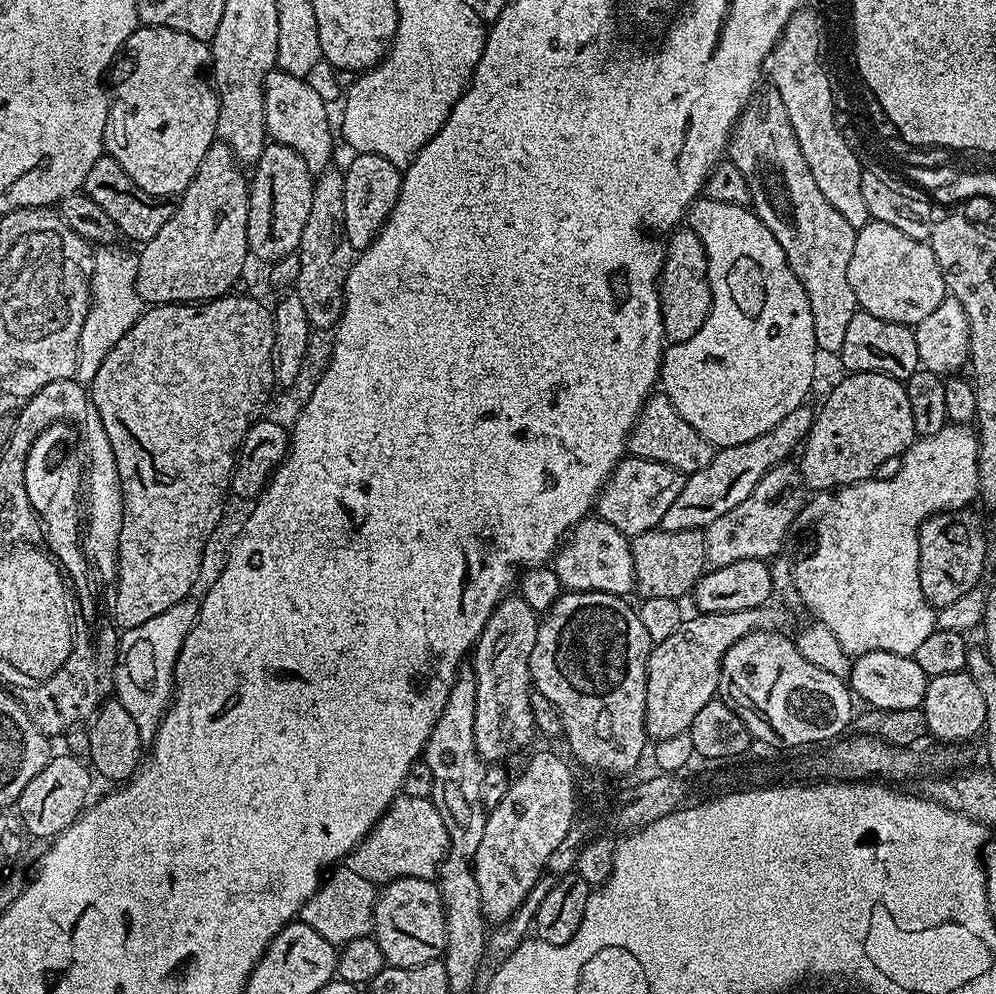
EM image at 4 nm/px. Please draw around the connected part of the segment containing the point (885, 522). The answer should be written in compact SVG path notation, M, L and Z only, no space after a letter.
M945 424L938 434L921 436L908 447L908 451L900 457L900 469L894 478L875 478L863 480L857 484L846 484L843 488L831 493L832 501L824 508L824 513L820 516L820 521L816 524L816 549L809 554L805 560L793 563L790 568L790 575L794 590L800 596L800 604L808 607L813 612L815 619L821 624L825 624L838 638L842 650L849 656L855 658L867 652L889 652L890 654L902 654L903 656L915 657L918 646L927 636L929 636L936 626L936 612L931 604L924 600L922 586L918 578L918 542L920 541L920 528L929 516L938 516L941 512L954 512L964 510L969 507L968 503L977 499L980 487L978 486L978 446L980 441L971 427L962 424Z

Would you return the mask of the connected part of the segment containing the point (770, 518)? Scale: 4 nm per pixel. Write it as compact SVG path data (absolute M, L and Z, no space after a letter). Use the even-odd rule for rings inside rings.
M795 463L775 464L764 475L762 482L758 482L758 486L750 490L743 502L738 502L734 510L722 514L722 518L703 529L706 542L705 561L712 568L721 568L730 562L743 560L771 561L779 553L776 551L783 546L784 539L804 504L804 492L806 493L804 477Z

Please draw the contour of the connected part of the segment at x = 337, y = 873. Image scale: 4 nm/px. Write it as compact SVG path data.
M346 866L333 867L319 890L300 907L299 923L310 926L310 930L318 930L326 942L343 946L372 932L377 895L377 885L354 874L354 870Z

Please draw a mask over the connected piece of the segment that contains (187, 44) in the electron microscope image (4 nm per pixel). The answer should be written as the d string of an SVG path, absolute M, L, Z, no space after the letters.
M137 27L125 42L122 56L128 59L128 73L116 84L108 106L108 121L104 131L104 146L107 155L113 156L126 170L126 174L146 194L154 194L165 198L179 197L180 193L190 186L194 174L198 174L198 166L202 166L202 158L206 158L206 150L217 143L216 123L220 98L213 85L200 71L210 64L210 48L205 41L190 38L190 34L182 34L169 28Z

